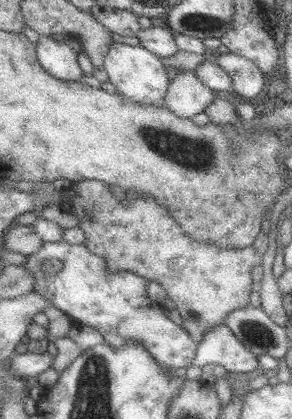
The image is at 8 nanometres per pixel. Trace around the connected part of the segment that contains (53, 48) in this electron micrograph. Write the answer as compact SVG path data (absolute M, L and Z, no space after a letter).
M53 35L41 36L37 50L41 64L53 76L70 81L84 80L86 72L80 63L80 53L67 42L55 40Z

